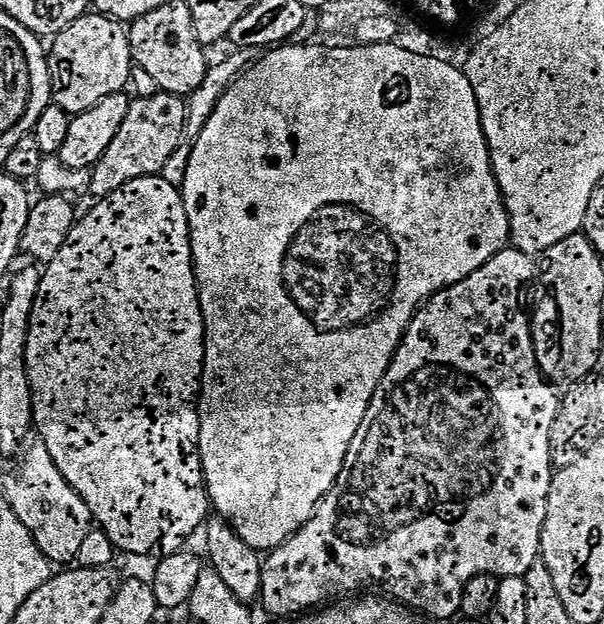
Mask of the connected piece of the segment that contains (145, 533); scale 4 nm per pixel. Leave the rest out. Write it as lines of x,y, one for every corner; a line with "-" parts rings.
149,175
140,177
136,181
128,181
116,193
106,196
105,199
97,200
93,204
95,207
87,213
86,216
79,218
74,224
72,233
68,233
68,241
64,241
64,249
56,253
56,257
45,264
40,281
40,293
36,297
36,305
32,309
30,318
30,332
28,333
28,349
26,350
26,368
28,377
32,385
32,401
34,402
34,425
36,435
39,435
41,446
52,453
52,461
56,461
56,469
64,473
64,481
84,497
88,509
94,514
94,523
112,540
115,548
119,552
127,551
130,555
154,555
161,557
171,555
177,551
183,550
187,546
186,538
194,530
201,528
205,524
208,516
211,514
210,498
206,495
206,481
202,477
202,462
198,452
198,438
200,437
200,421
198,420
198,397
202,390
202,366
204,365
204,353
206,352
206,326
202,320
202,306
198,300
198,279
194,275
194,254
190,251
190,226
188,225
188,213
184,209
182,192
177,187
173,187
168,181
162,179
161,175

